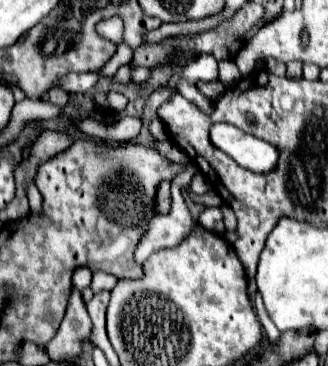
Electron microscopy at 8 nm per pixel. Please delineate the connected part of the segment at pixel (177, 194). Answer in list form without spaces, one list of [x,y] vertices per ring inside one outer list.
[[[186,168],[172,180],[172,206],[168,214],[156,214],[148,222],[148,230],[144,232],[142,240],[134,250],[134,260],[144,264],[144,260],[158,248],[172,248],[174,244],[182,242],[188,234],[196,232],[200,224],[192,218],[186,200],[184,200],[184,186],[192,180],[196,168]]]

